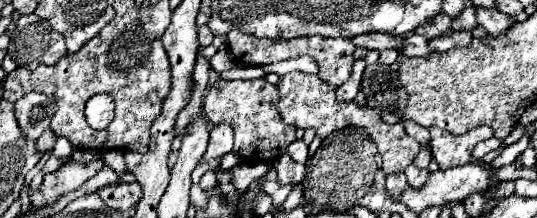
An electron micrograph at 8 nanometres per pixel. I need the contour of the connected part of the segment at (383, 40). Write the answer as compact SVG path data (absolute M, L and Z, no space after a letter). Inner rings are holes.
M371 32L371 34L359 34L355 38L351 38L351 42L357 48L367 48L367 50L387 50L387 48L397 48L401 46L401 38L399 36L391 36L391 34L381 34L381 32Z

